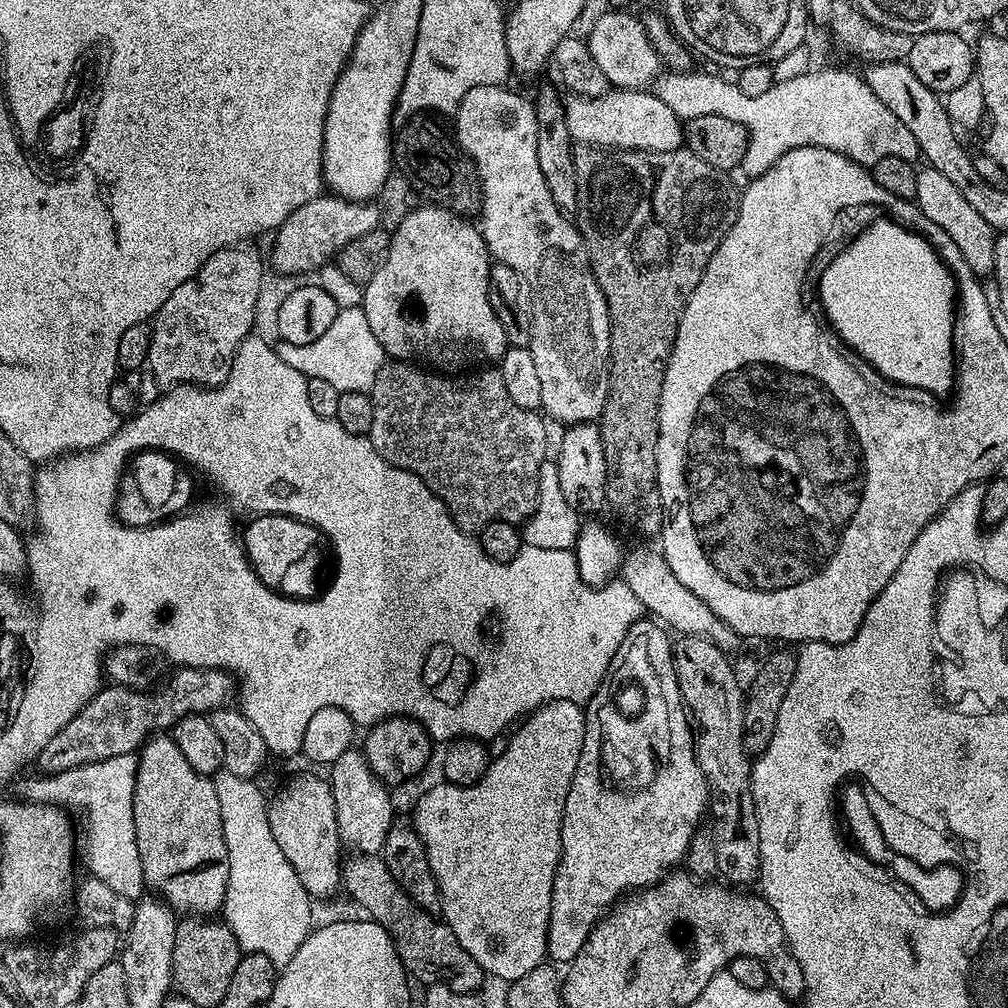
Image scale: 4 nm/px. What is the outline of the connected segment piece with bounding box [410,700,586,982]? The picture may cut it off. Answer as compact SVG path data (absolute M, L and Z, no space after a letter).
M569 700L541 704L515 729L508 745L491 757L486 774L478 782L470 786L439 782L421 794L412 812L411 827L426 850L430 870L438 882L444 923L480 969L503 982L530 974L545 963L548 954L550 898L560 865L562 814L578 766L585 723L586 712L579 704Z

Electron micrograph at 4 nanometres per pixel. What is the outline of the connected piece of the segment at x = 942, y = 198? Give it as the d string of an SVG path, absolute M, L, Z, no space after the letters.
M927 166L921 167L916 173L914 202L920 207L922 214L926 214L926 218L930 218L930 222L942 226L942 230L946 230L946 234L950 234L950 238L962 252L962 258L966 258L966 266L970 266L970 270L975 276L981 278L992 276L994 242L997 233L992 231L986 218L982 218L982 214L978 214L978 210L974 210L974 206L970 206L970 202L966 202L966 198L962 198L961 192L943 174L938 174L938 170Z

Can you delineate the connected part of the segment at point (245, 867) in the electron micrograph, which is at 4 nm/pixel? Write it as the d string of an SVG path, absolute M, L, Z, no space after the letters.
M221 770L216 773L214 783L218 794L218 810L222 814L224 841L228 851L228 889L224 895L223 923L227 924L228 929L234 934L241 953L264 954L266 958L270 958L270 962L277 970L282 970L290 962L290 958L298 954L298 946L302 946L302 942L314 927L313 901L302 888L301 882L298 882L298 875L282 854L281 847L274 842L268 817L269 801L260 793L260 788L256 785L257 781Z

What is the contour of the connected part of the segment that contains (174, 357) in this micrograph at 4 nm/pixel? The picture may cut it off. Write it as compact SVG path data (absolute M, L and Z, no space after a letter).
M237 242L231 246L212 252L206 262L189 280L182 282L161 304L161 308L150 320L150 334L147 350L146 368L163 386L194 384L215 386L227 378L232 368L232 359L241 342L252 330L258 286L266 273L266 264L260 261L260 252L252 242Z

